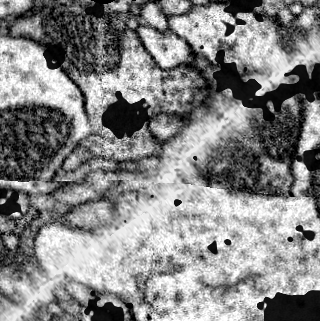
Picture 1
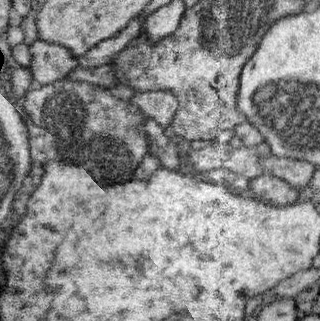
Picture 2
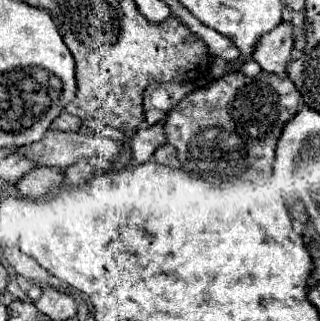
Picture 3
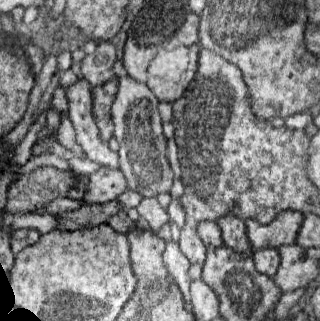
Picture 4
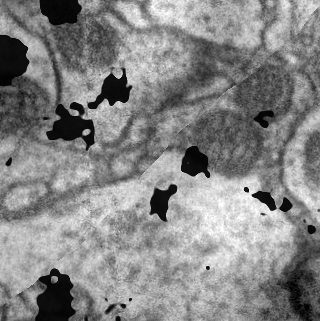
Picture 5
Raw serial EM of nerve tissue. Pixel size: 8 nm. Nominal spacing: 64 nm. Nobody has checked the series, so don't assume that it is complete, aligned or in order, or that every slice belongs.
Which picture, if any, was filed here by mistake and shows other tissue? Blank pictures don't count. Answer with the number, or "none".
4

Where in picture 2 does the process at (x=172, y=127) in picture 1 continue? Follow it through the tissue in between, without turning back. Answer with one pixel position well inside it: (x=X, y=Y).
(x=160, y=106)

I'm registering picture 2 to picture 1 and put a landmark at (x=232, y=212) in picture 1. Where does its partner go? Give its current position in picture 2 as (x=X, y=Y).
(x=140, y=202)

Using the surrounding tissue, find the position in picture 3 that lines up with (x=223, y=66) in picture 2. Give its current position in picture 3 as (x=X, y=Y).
(x=96, y=57)

